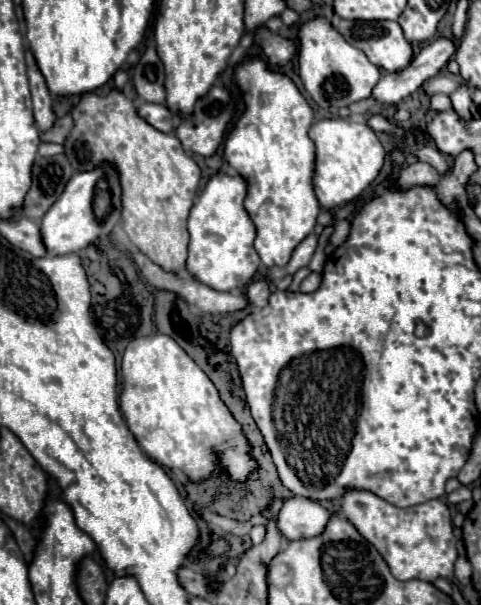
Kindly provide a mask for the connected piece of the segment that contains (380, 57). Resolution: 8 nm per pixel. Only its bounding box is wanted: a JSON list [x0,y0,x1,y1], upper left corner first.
[336,19,414,73]

